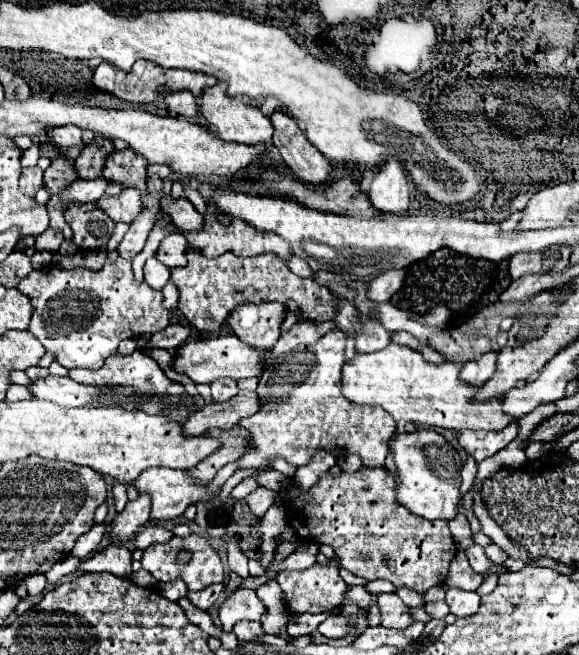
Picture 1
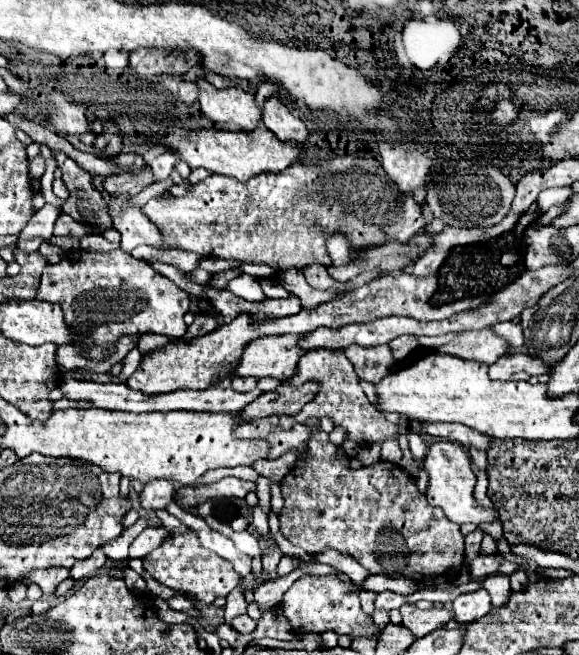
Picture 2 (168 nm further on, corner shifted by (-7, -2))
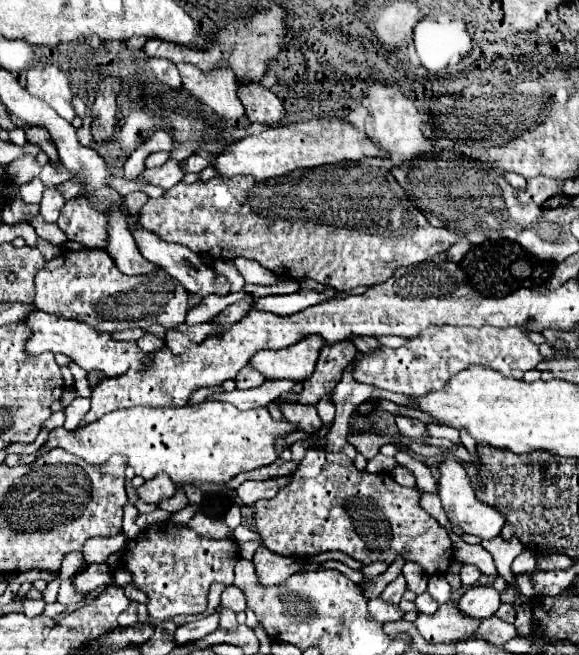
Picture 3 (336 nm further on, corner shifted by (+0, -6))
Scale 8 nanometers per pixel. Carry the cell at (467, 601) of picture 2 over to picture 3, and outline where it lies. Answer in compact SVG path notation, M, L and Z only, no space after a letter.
M471 586L457 602L457 608L471 618L489 618L501 606L499 592L491 586Z

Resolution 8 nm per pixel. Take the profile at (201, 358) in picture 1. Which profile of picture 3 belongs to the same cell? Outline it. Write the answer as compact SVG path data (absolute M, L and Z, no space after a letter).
M311 334L303 338L299 344L293 344L291 348L281 348L275 352L257 352L249 360L249 364L271 380L289 378L289 380L303 382L313 374L321 346L323 346L323 338Z

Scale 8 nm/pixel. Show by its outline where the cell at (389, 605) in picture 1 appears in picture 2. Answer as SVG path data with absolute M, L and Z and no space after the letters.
M406 604L400 608L402 624L416 636L424 638L426 634L442 628L450 620L454 620L454 612L448 608L430 608L430 610L418 610L412 604Z

